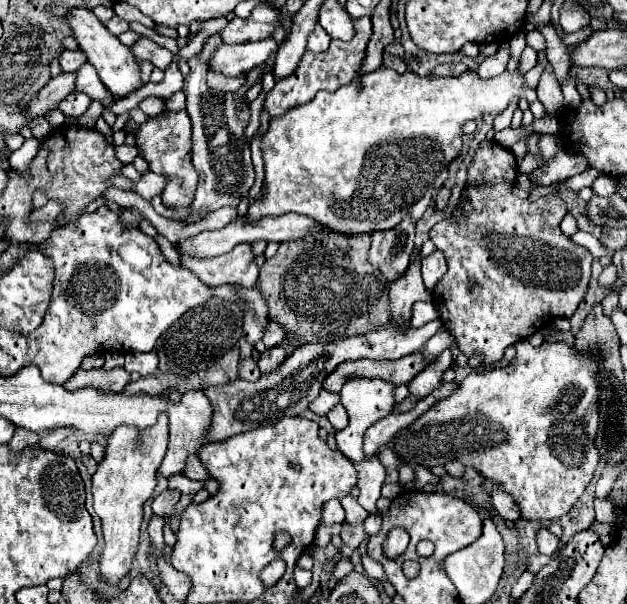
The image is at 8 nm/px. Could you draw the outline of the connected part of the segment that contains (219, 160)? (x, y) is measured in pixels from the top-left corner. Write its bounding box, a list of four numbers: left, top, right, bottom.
[184,36,254,216]

